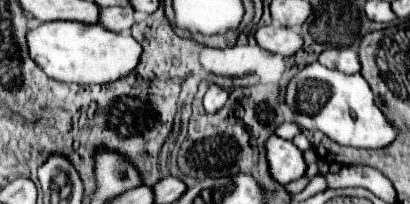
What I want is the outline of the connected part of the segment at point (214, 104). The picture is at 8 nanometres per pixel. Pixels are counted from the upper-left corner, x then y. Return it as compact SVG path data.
M210 84L208 92L204 94L204 108L208 114L218 112L226 104L226 100L228 100L228 92L218 84Z

